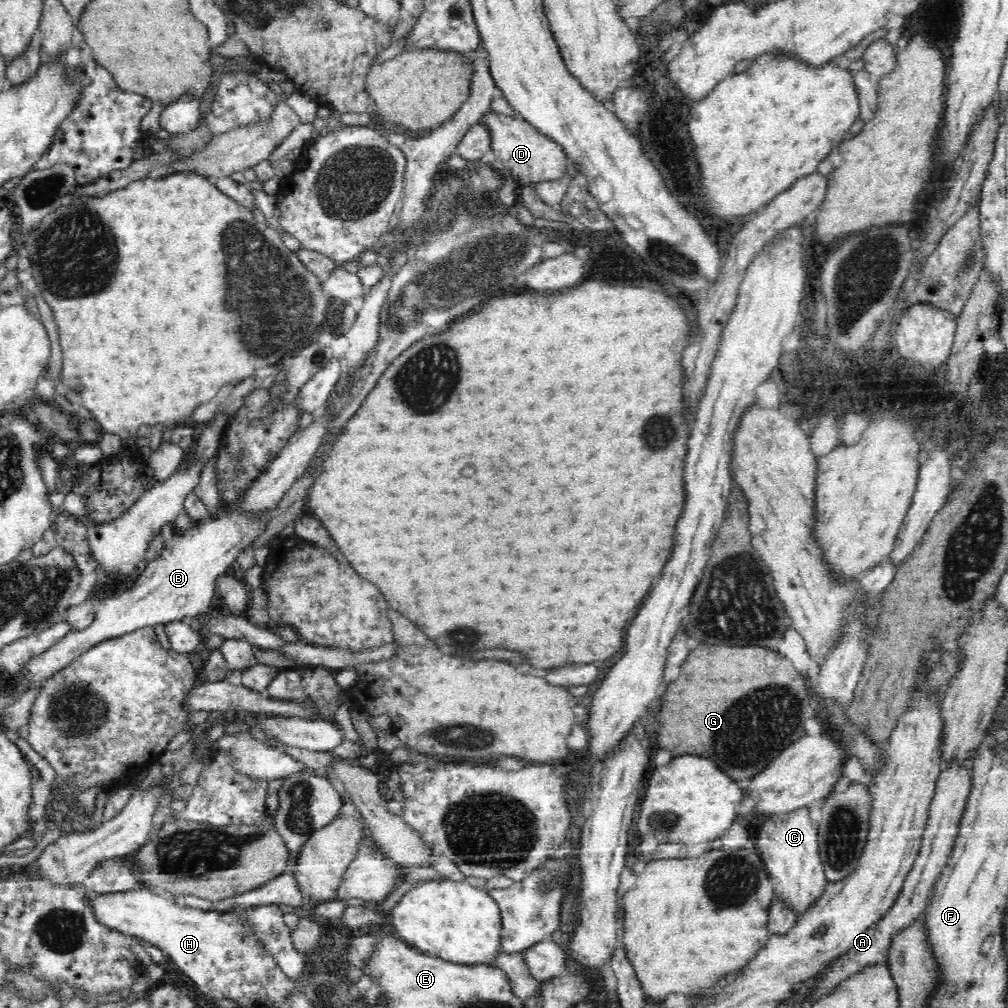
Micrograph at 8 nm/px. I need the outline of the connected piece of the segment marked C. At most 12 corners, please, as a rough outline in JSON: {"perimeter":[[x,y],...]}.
{"perimeter":[[807,807],[772,814],[756,850],[778,882],[772,934],[790,932],[828,880]]}

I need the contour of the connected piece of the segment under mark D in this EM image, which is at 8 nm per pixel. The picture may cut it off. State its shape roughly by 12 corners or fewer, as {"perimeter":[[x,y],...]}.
{"perimeter":[[488,111],[491,159],[518,185],[562,178],[568,153],[522,116]]}

